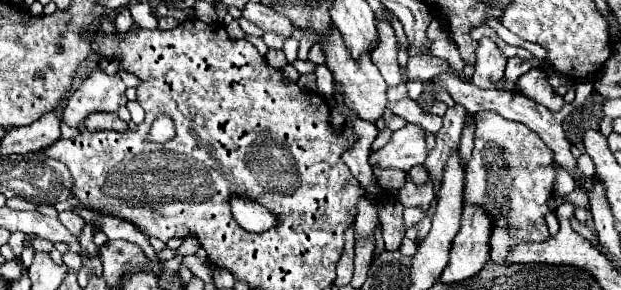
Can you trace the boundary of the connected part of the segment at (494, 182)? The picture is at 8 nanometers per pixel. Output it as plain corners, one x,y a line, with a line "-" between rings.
497,112
475,114
475,148
471,160
465,164
463,204
483,208
493,220
489,238
489,258
493,264
507,264
505,258
521,242
543,242
549,238
545,216
551,212
549,200
557,166
551,150
521,122
507,120

